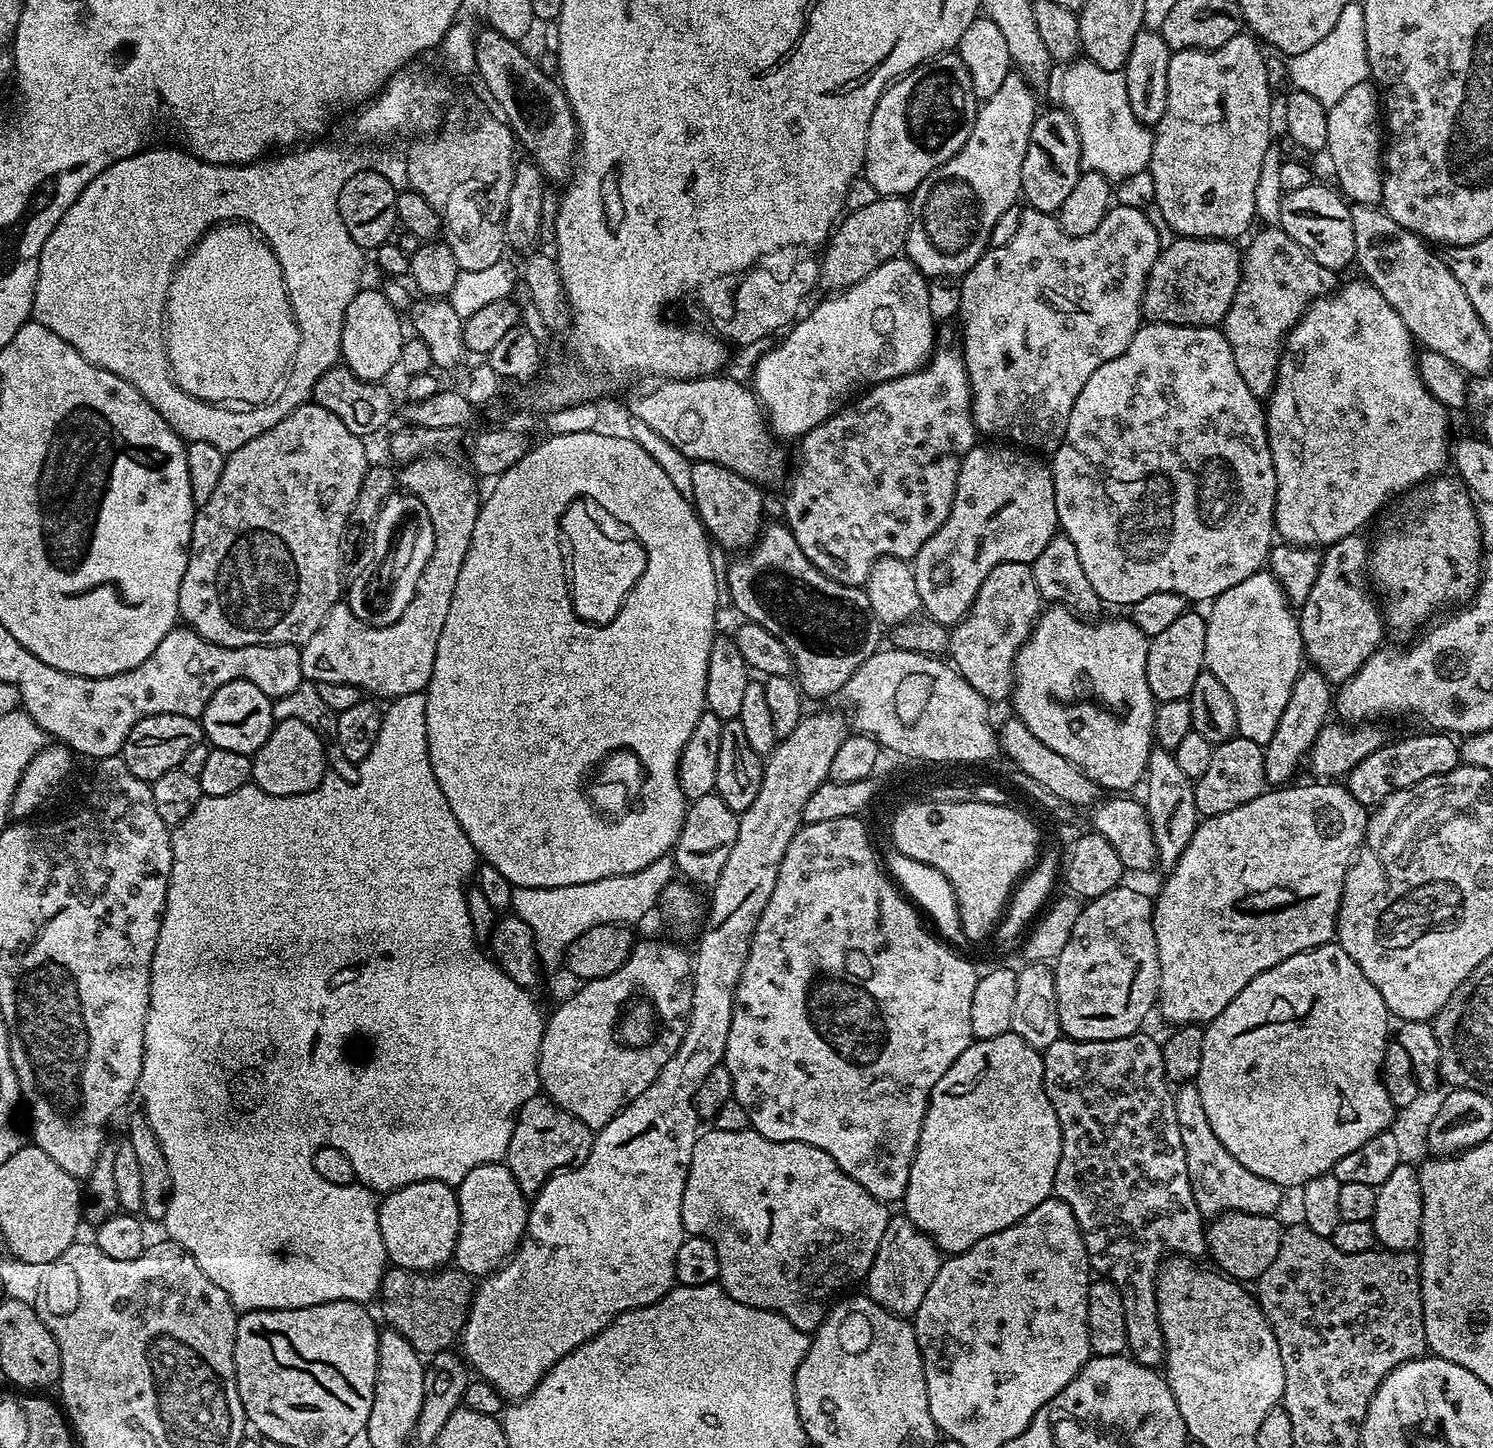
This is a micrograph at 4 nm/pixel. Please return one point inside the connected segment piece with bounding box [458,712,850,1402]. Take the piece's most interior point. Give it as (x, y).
(600, 1240)

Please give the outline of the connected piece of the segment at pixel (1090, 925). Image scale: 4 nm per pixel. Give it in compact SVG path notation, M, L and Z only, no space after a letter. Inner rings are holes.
M1121 886L1087 901L1074 922L1070 942L1062 946L1062 954L1054 961L1056 993L1058 994L1058 1022L1061 1033L1069 1040L1109 1040L1126 1038L1145 1027L1144 1019L1153 1015L1160 995L1160 967L1158 946L1152 925L1151 895L1136 888Z

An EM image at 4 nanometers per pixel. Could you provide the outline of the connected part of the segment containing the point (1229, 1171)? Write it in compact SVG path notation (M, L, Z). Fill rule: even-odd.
M1195 1083L1179 1085L1174 1095L1178 1114L1178 1134L1182 1134L1190 1186L1200 1213L1208 1218L1215 1218L1221 1212L1245 1212L1259 1216L1279 1213L1282 1190L1274 1182L1258 1178L1258 1174L1250 1174L1250 1170L1246 1170L1246 1166L1242 1166L1242 1162L1238 1162L1238 1158L1234 1158L1234 1154L1230 1154L1230 1150L1226 1150L1226 1146L1218 1142L1214 1129L1206 1119L1202 1094L1198 1094Z

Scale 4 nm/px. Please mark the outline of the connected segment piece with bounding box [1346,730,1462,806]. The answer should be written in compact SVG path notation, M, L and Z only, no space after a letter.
M1424 730L1421 736L1408 736L1405 740L1386 742L1370 758L1362 758L1358 766L1346 777L1346 786L1358 802L1366 806L1381 804L1390 794L1403 788L1413 788L1431 776L1446 774L1460 763L1460 746L1451 735L1435 730Z

